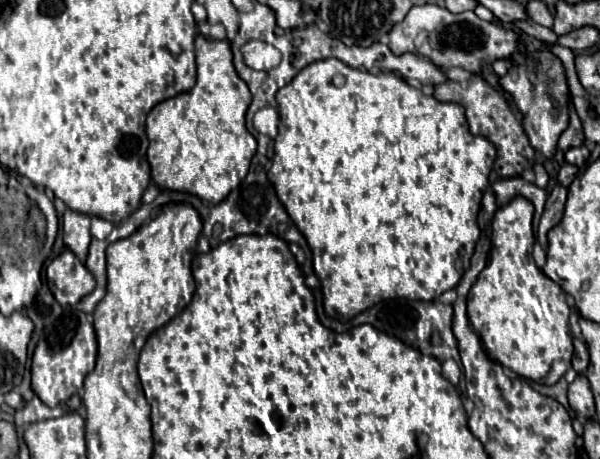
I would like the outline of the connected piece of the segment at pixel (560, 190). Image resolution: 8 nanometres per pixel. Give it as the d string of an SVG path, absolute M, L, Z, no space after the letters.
M557 184L549 198L547 198L547 206L545 206L545 212L543 212L543 218L539 222L539 232L537 232L537 238L541 242L543 248L547 248L547 232L561 222L563 218L563 210L565 210L565 202L567 202L567 194L569 194L569 188Z

